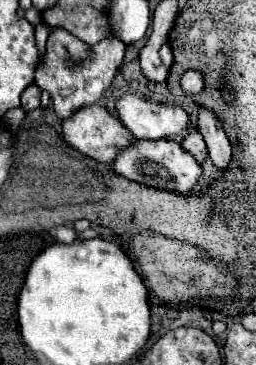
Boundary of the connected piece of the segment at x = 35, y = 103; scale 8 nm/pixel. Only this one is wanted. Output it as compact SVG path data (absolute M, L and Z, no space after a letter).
M37 84L27 86L27 90L23 90L23 94L21 94L21 108L23 108L25 112L39 108L39 98L41 98L39 86L37 86Z

